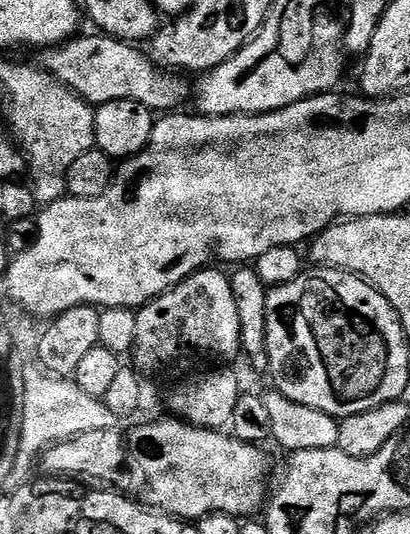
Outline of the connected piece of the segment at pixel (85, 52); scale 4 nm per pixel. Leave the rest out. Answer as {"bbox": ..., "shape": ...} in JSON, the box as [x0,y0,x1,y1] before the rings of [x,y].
{"bbox":[38,34,188,114],"shape":[[[94,34],[95,36],[76,35],[54,48],[44,48],[38,53],[38,67],[56,76],[66,88],[73,90],[80,98],[92,106],[105,102],[132,100],[141,102],[141,106],[150,108],[156,114],[167,114],[178,104],[188,103],[187,84],[182,75],[171,70],[157,67],[150,55],[142,47],[125,40],[116,40],[113,36]]]}

